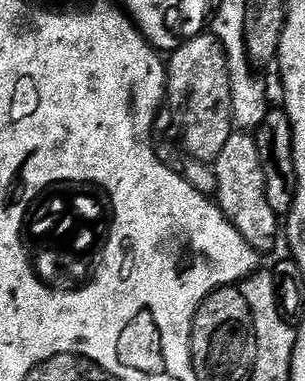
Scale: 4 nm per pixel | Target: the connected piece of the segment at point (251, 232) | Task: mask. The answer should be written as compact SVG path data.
M233 131L225 142L221 155L213 162L217 175L217 191L215 197L223 214L231 220L233 227L241 231L245 243L249 243L260 255L280 244L281 219L269 207L269 199L265 199L265 171L261 163L261 151L257 147L254 136L247 131Z

